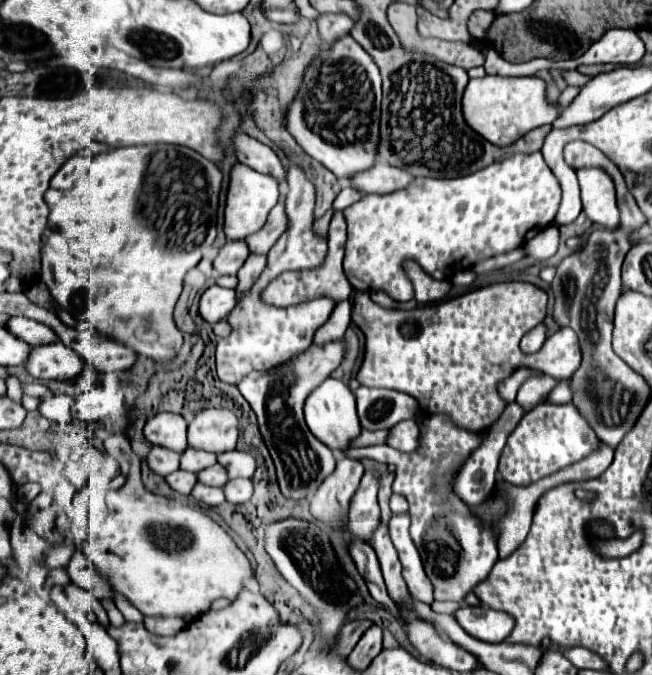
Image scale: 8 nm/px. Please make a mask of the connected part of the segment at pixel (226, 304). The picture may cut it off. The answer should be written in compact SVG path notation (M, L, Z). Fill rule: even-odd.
M211 286L199 300L199 314L205 322L215 324L235 308L235 292L221 286Z

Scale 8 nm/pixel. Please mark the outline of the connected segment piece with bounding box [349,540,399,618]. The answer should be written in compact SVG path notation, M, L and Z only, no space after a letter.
M353 540L349 548L351 548L351 556L355 560L355 566L357 566L359 574L363 576L371 596L379 604L389 606L391 612L399 618L399 610L397 610L395 602L389 598L389 594L387 594L387 588L385 588L385 582L383 582L383 576L381 576L381 568L379 568L379 560L377 560L375 550L363 540Z

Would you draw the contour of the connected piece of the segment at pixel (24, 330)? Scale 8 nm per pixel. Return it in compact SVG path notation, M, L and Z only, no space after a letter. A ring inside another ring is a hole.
M11 316L11 318L5 322L5 328L7 328L13 336L21 338L23 342L27 342L29 346L51 344L51 342L57 340L55 332L53 332L49 326L45 326L45 324L37 322L37 320L25 318L25 316Z

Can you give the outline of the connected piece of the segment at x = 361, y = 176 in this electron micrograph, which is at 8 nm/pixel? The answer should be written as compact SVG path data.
M377 160L373 168L367 172L357 172L357 176L353 176L349 182L363 194L389 194L405 188L411 182L411 174Z

